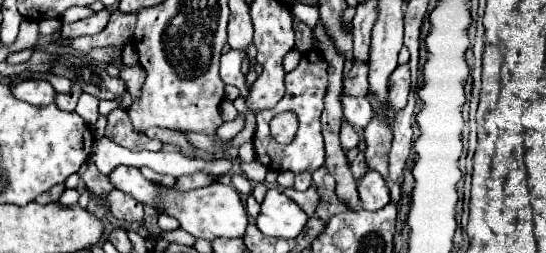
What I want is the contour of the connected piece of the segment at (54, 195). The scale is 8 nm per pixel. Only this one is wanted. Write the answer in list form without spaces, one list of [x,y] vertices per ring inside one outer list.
[[[61,183],[61,185],[55,185],[55,187],[51,187],[47,193],[39,195],[35,201],[37,201],[37,203],[55,203],[55,201],[59,201],[59,197],[63,195],[63,191],[65,191],[65,185],[63,185],[63,183]]]

